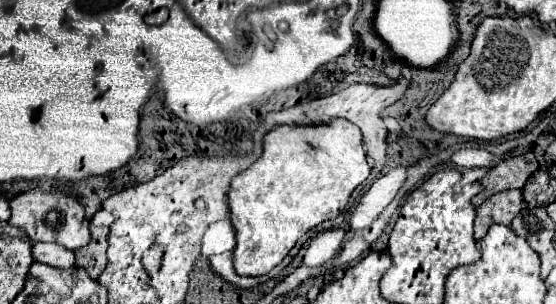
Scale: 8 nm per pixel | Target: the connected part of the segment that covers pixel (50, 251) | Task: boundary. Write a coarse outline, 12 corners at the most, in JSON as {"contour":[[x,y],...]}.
{"contour":[[34,244],[36,262],[72,268],[74,252],[58,244]]}

